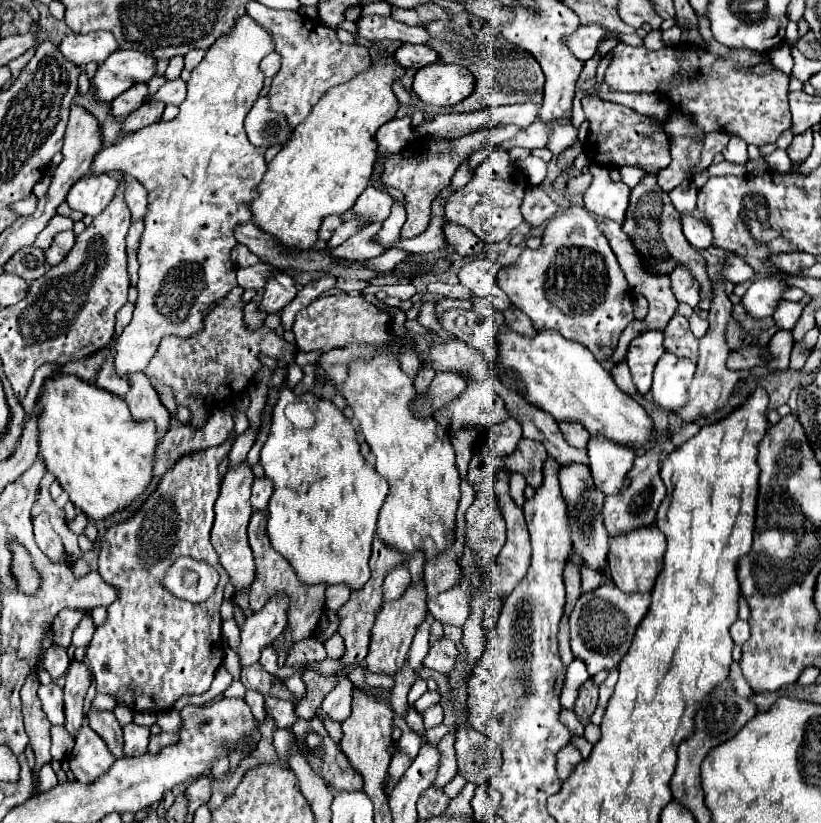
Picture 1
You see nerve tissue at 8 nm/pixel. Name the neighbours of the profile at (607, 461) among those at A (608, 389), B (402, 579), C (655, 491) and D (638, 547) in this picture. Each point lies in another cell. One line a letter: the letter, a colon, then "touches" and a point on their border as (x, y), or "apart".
A: touches (616, 441)
B: apart
C: touches (625, 478)
D: apart

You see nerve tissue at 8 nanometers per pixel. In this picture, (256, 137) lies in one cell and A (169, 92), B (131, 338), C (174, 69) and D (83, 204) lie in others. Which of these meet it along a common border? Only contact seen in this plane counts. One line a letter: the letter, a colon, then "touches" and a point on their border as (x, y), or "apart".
A: apart
B: touches (244, 129)
C: apart
D: apart

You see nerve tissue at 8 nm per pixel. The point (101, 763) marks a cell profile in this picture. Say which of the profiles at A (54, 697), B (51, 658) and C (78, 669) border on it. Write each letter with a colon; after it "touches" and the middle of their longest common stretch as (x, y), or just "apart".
A: apart
B: apart
C: touches (79, 729)

